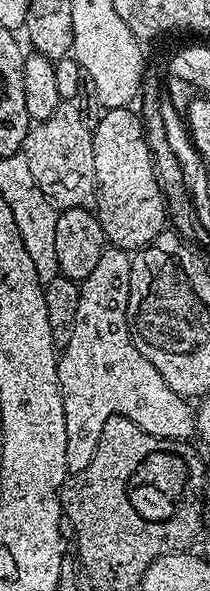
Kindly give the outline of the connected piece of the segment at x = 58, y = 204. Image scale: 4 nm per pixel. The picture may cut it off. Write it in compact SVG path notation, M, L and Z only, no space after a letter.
M61 102L60 107L50 117L33 122L28 128L22 148L31 176L41 187L42 193L57 209L91 208L96 201L96 174L94 173L94 145L89 127L82 123L77 114L75 102Z

